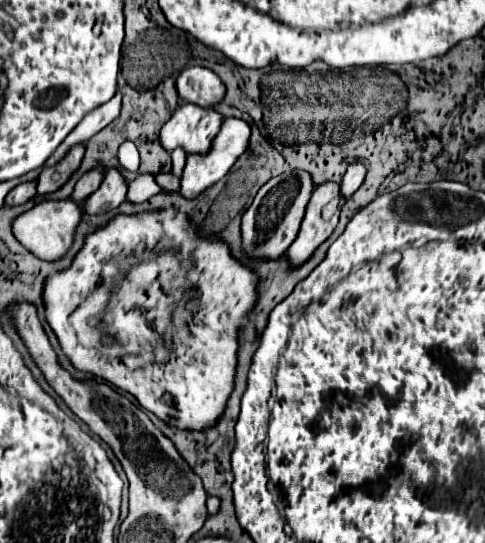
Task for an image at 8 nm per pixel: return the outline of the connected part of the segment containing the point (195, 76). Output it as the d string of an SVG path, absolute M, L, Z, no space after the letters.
M206 67L184 69L176 79L176 87L178 87L178 95L184 101L190 101L202 107L212 107L220 103L226 93L226 87L220 81L220 77Z

